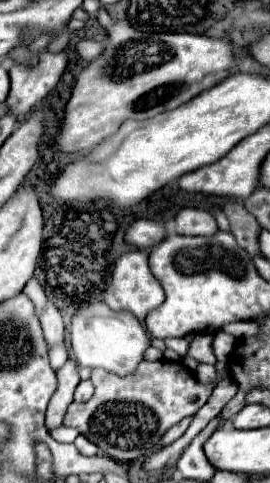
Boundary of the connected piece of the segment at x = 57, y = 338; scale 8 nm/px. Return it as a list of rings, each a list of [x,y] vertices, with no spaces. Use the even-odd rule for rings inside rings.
[[[51,302],[47,304],[47,308],[41,316],[41,326],[43,326],[43,334],[45,334],[45,342],[47,342],[49,350],[63,342],[63,332],[65,332],[63,320],[61,320],[61,314],[57,312],[57,308]]]

